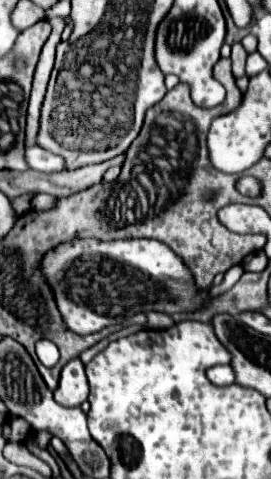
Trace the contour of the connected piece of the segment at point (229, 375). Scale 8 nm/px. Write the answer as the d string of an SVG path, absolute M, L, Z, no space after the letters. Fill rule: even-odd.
M212 366L212 368L208 368L206 376L216 386L230 386L236 382L232 366Z

